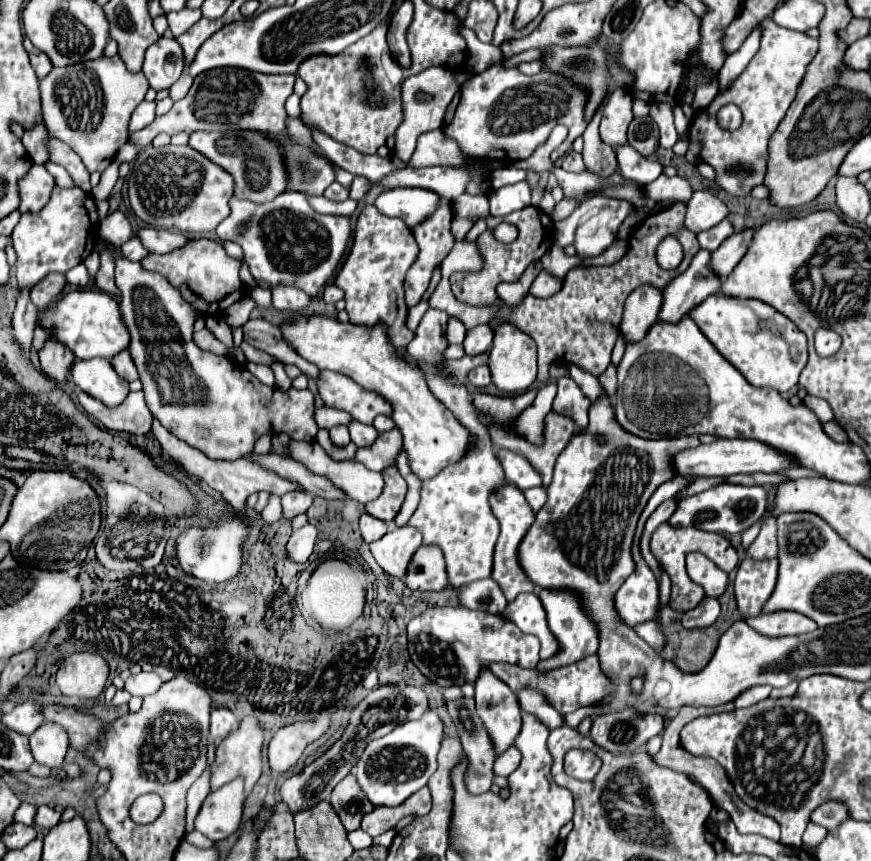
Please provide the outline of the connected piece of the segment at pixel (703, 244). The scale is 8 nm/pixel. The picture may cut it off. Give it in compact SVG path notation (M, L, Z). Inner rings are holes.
M722 220L718 226L706 230L706 232L700 232L698 234L698 242L700 242L700 248L706 248L710 252L714 252L730 234L732 234L732 224L728 220Z

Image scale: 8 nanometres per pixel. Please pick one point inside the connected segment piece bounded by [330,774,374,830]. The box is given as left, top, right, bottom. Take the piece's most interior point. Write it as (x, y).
(347, 798)

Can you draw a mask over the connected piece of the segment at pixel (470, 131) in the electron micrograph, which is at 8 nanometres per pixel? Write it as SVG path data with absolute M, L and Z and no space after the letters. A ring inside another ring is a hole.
M496 62L460 88L448 104L442 132L458 144L464 156L508 166L532 156L556 124L568 126L568 138L552 152L552 162L560 160L586 128L586 122L582 122L582 94L574 94L574 86L566 86L562 78L546 70L526 76L518 68L502 68L502 62Z

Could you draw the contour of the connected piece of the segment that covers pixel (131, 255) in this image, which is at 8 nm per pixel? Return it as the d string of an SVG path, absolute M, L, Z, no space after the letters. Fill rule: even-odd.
M134 236L132 240L128 240L122 248L120 248L120 252L122 252L122 256L124 258L128 258L128 260L132 260L132 262L140 262L144 256L146 256L146 248L142 246L142 242Z

